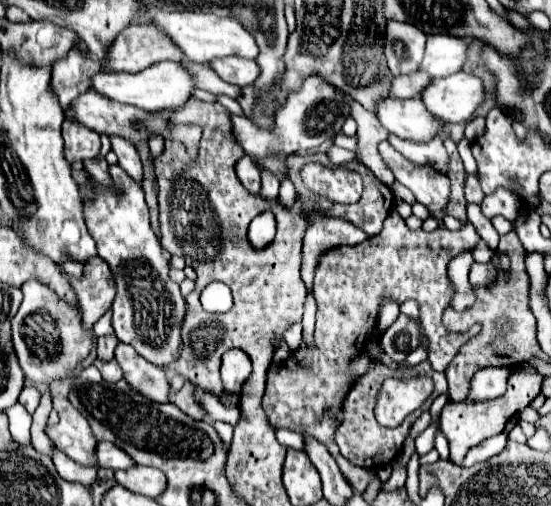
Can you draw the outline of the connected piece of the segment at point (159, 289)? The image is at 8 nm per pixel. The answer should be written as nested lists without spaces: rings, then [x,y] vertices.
[[[112,165],[110,175],[122,193],[96,193],[92,203],[84,205],[84,217],[88,231],[96,241],[98,255],[110,265],[114,275],[116,297],[112,303],[112,327],[122,343],[132,345],[150,363],[166,367],[180,355],[180,329],[186,315],[186,299],[182,297],[178,283],[168,275],[170,257],[152,231],[142,185],[132,181],[120,165]]]

